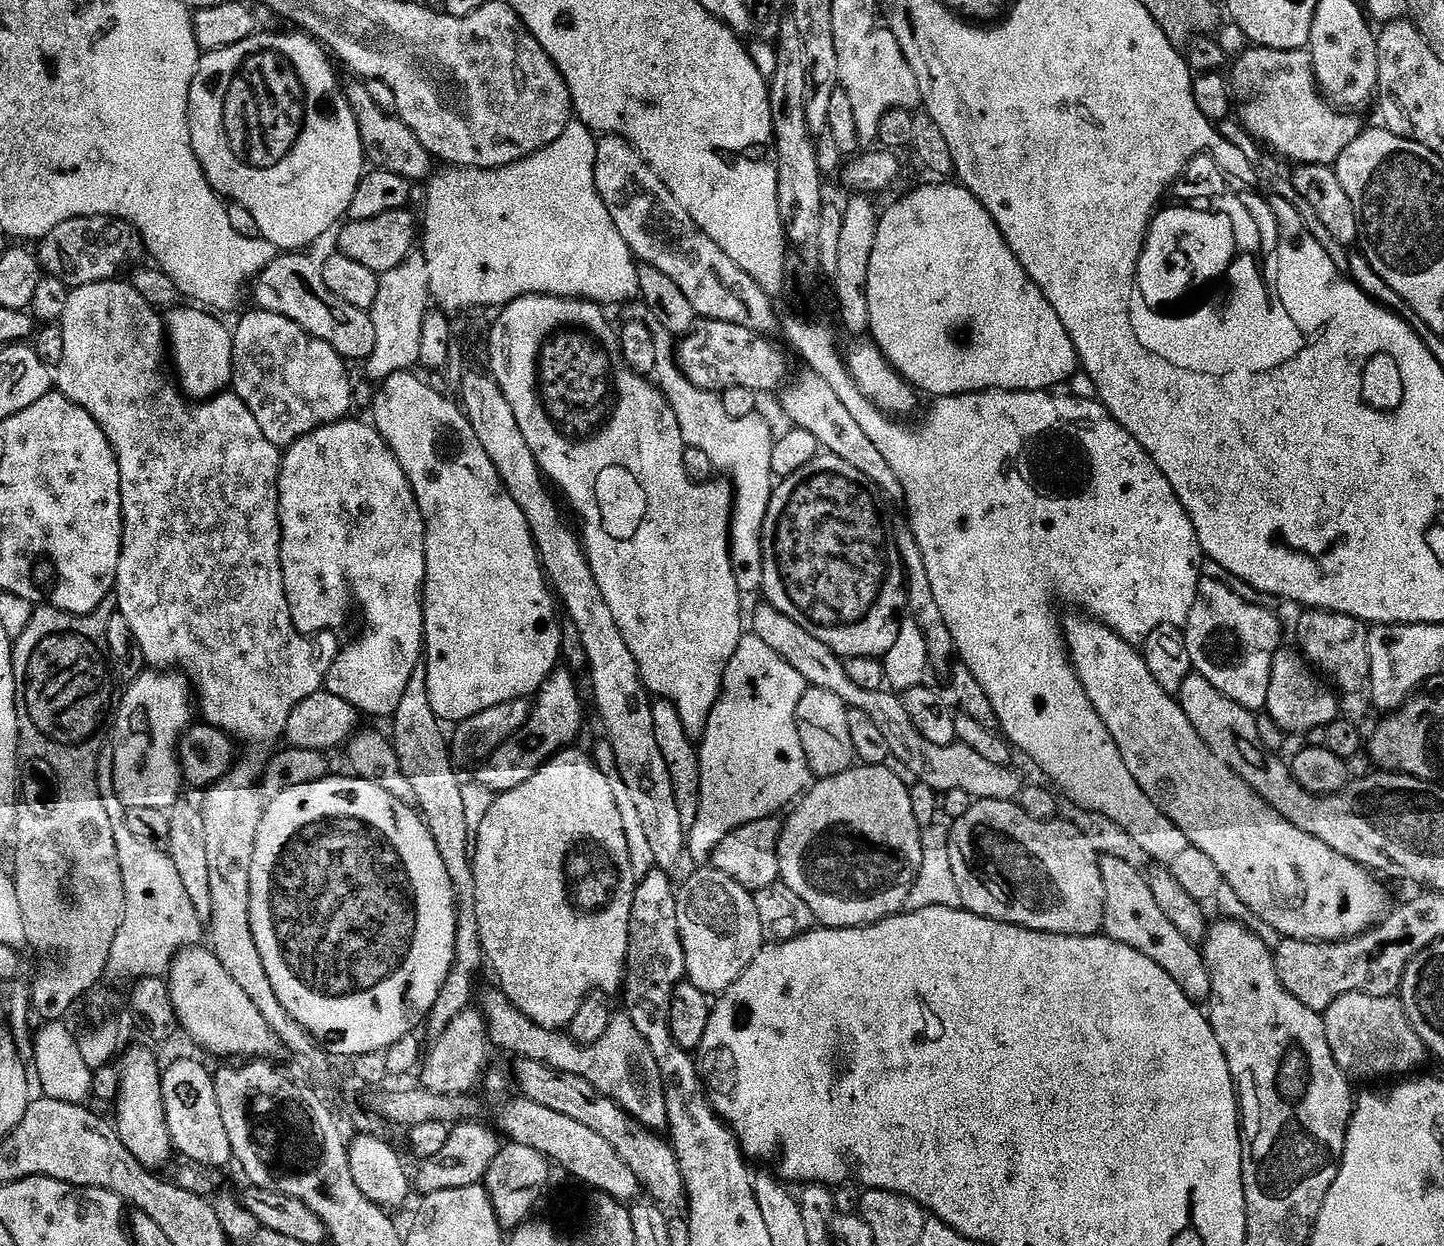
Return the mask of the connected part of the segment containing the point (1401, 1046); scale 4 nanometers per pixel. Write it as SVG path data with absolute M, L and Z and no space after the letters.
M1362 992L1347 993L1344 996L1337 998L1337 1000L1329 1006L1328 1010L1323 1013L1323 1017L1324 1033L1326 1034L1326 1038L1328 1039L1330 1050L1334 1054L1334 1062L1349 1077L1355 1078L1355 1076L1357 1076L1357 1078L1360 1080L1376 1080L1379 1078L1379 1076L1396 1076L1392 1078L1404 1078L1407 1077L1409 1074L1415 1073L1417 1071L1417 1069L1415 1070L1415 1068L1423 1062L1424 1056L1426 1057L1425 1046L1423 1042L1421 1042L1420 1037L1417 1036L1416 1031L1414 1031L1410 1026L1408 1016L1404 1012L1404 1008L1401 1006L1399 999L1397 999L1395 995L1386 997L1372 997L1370 994Z

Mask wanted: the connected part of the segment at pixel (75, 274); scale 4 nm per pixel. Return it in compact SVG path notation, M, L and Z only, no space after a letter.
M106 215L79 216L67 219L39 241L36 257L41 269L61 277L69 289L94 281L115 279L130 258L132 227L127 220Z

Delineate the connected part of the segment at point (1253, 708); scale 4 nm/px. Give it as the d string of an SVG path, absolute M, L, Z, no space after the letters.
M1205 578L1200 581L1196 604L1192 608L1191 623L1209 629L1201 634L1197 648L1192 652L1192 666L1197 673L1203 674L1208 679L1214 690L1226 694L1226 698L1238 702L1238 706L1242 706L1247 712L1256 714L1259 713L1259 708L1261 711L1268 707L1272 663L1282 647L1281 626L1274 611L1263 609L1261 605L1252 605L1239 597L1232 586L1226 584Z

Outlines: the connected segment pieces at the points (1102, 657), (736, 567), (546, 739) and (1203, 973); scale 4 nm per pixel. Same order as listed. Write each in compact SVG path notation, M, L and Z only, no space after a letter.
M1087 614L1076 615L1080 616L1065 615L1062 620L1064 639L1068 646L1068 655L1072 661L1072 667L1076 669L1076 676L1080 680L1080 685L1084 688L1084 693L1090 698L1094 710L1102 718L1102 722L1106 726L1108 733L1114 738L1114 742L1122 754L1122 762L1126 762L1126 770L1130 770L1130 774L1134 774L1134 782L1137 789L1155 807L1160 808L1162 814L1166 814L1170 818L1170 822L1174 822L1178 826L1178 830L1182 830L1182 834L1188 839L1189 845L1202 850L1202 854L1206 854L1214 862L1214 866L1218 866L1223 883L1227 887L1228 884L1232 887L1233 894L1262 923L1269 924L1277 932L1277 937L1280 938L1340 941L1350 939L1352 936L1361 935L1376 924L1386 912L1386 906L1384 906L1384 888L1379 884L1381 881L1369 869L1356 864L1342 854L1338 854L1338 850L1330 850L1330 846L1326 846L1326 842L1314 838L1314 834L1306 834L1306 830L1298 830L1298 826L1294 826L1289 820L1282 818L1282 814L1278 814L1278 810L1271 808L1241 776L1234 774L1234 770L1230 770L1230 766L1226 766L1226 762L1222 762L1222 758L1218 758L1218 754L1214 754L1214 750L1210 750L1210 746L1206 746L1206 742L1198 734L1198 730L1194 730L1190 718L1186 718L1179 699L1173 693L1162 690L1162 686L1158 686L1158 682L1154 682L1154 678L1150 674L1150 666L1146 666L1143 655L1133 645L1126 643L1107 624Z
M675 355L662 356L655 361L654 380L660 391L667 396L678 418L685 445L689 449L697 448L718 471L729 476L725 477L730 481L734 493L730 533L734 578L741 593L759 593L764 587L764 528L756 526L764 526L768 504L772 501L774 491L772 428L760 416L731 416L724 409L724 404L720 401L723 399L717 393L694 386L690 378L686 378Z
M557 670L549 676L547 682L543 684L539 692L535 693L534 703L531 705L528 722L524 725L522 731L515 738L509 738L488 757L483 765L484 773L478 777L481 785L487 784L504 784L500 786L515 786L529 780L532 773L542 764L548 763L557 752L567 749L568 744L580 732L580 723L584 720L584 716L580 713L580 692L576 689L576 680L568 672Z
M1101 855L1100 869L1104 879L1103 933L1112 940L1122 942L1152 958L1182 987L1182 992L1188 998L1199 1004L1205 1003L1212 993L1212 987L1203 953L1162 914L1149 887L1146 886L1146 880L1138 874L1131 860Z

